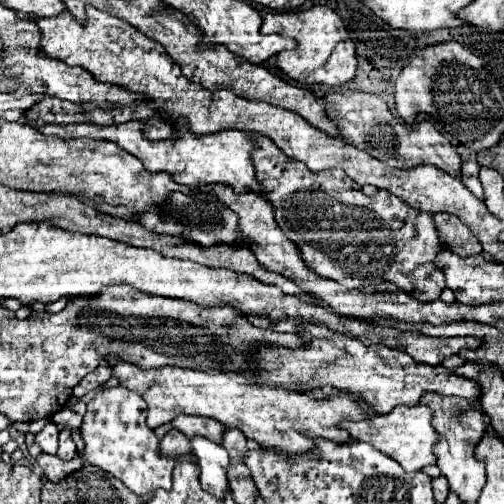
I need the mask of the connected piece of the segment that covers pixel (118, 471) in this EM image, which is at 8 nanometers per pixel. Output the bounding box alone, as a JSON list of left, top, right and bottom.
[80,386,176,494]

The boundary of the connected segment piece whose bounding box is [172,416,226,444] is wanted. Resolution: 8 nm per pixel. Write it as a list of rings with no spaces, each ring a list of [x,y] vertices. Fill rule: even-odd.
[[[176,416],[176,420],[172,424],[180,432],[184,432],[188,438],[206,436],[208,440],[212,440],[216,444],[218,444],[218,440],[222,440],[222,428],[226,428],[224,424],[220,424],[212,418],[198,418],[198,416]]]

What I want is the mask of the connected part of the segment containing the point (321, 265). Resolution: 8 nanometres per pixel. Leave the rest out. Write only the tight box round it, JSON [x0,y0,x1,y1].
[252,132,444,300]

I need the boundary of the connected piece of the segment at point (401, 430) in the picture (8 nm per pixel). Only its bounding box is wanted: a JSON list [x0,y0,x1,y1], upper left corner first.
[338,404,438,472]

